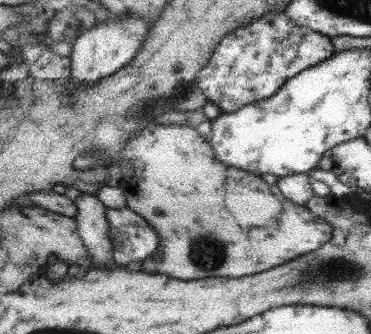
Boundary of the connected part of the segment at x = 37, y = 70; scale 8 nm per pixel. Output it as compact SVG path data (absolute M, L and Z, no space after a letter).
M47 38L39 44L42 46L42 52L35 62L29 64L28 76L35 80L64 80L69 78L69 56L51 53Z

